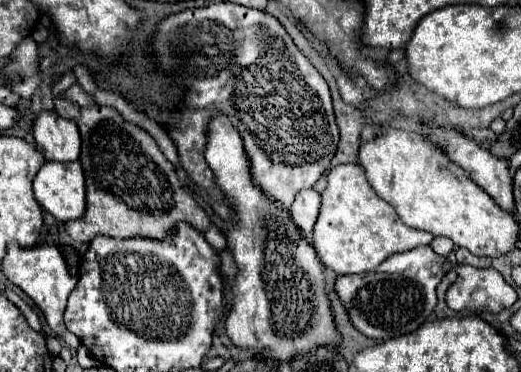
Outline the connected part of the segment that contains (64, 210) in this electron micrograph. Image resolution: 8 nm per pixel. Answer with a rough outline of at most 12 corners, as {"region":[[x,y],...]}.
{"region":[[45,161],[33,191],[57,221],[85,213],[79,161]]}

